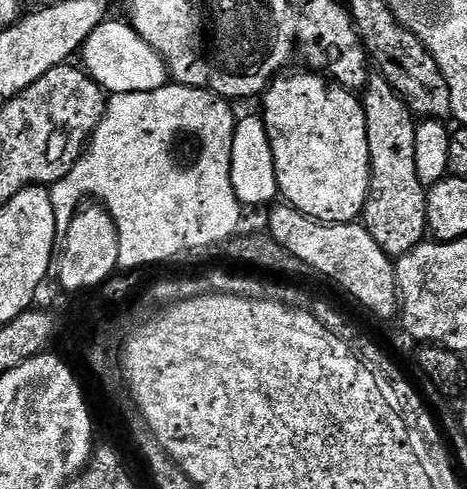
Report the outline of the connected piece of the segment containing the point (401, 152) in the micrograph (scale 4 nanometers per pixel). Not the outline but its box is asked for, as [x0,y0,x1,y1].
[362,75,429,259]

